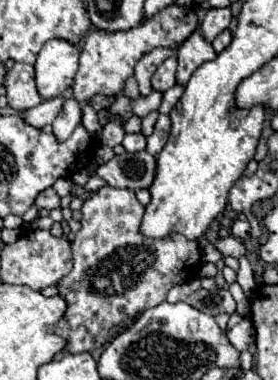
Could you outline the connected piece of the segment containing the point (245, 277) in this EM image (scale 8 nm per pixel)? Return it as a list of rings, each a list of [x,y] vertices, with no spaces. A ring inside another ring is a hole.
[[[240,259],[240,269],[238,269],[238,279],[236,283],[242,287],[244,295],[250,297],[256,289],[256,283],[254,283],[254,275],[252,275],[252,267],[248,263],[248,259]]]

